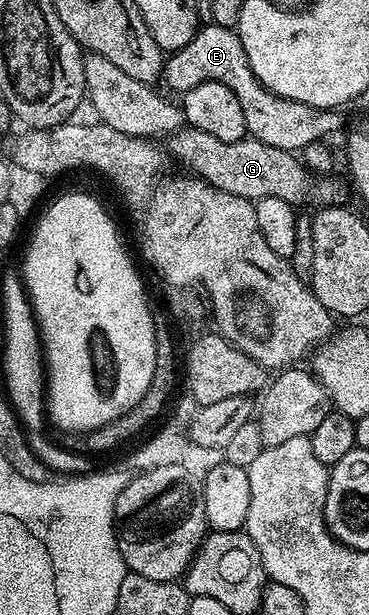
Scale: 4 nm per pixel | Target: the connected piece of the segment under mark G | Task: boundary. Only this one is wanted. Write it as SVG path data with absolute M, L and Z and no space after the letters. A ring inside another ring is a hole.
M187 126L167 136L166 149L175 160L177 158L188 165L197 178L243 199L255 201L262 197L282 197L282 201L300 205L309 195L312 199L324 199L320 201L327 201L332 205L344 205L349 202L347 199L350 187L345 180L344 184L340 179L320 177L312 187L313 172L309 171L293 152L263 144L262 141L251 137L226 142L211 136L210 133Z

